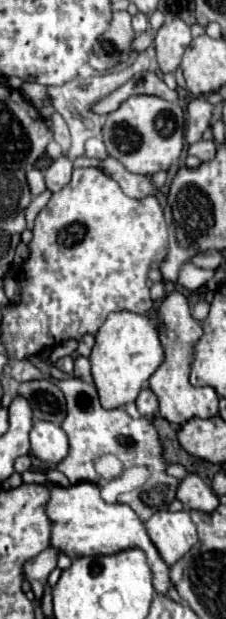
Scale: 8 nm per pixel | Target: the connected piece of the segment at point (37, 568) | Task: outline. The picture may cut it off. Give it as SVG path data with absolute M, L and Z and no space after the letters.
M47 547L47 549L43 549L43 553L39 553L37 557L29 559L25 563L25 577L31 583L35 597L43 595L47 577L57 567L57 555L59 555L59 551L55 547Z

